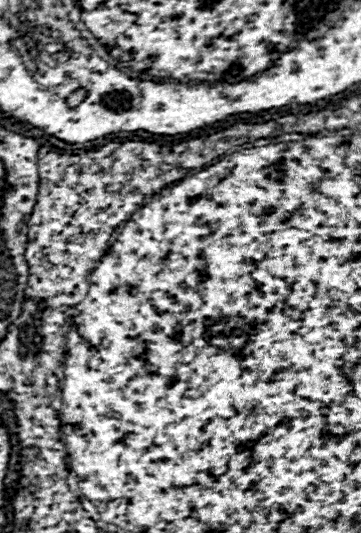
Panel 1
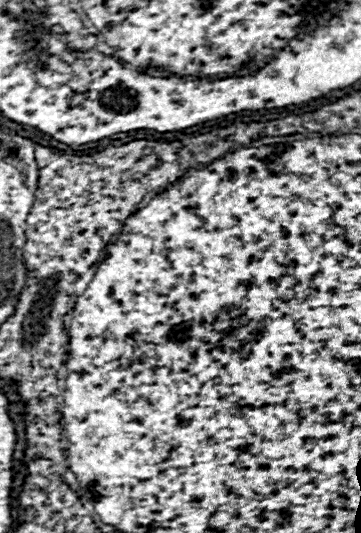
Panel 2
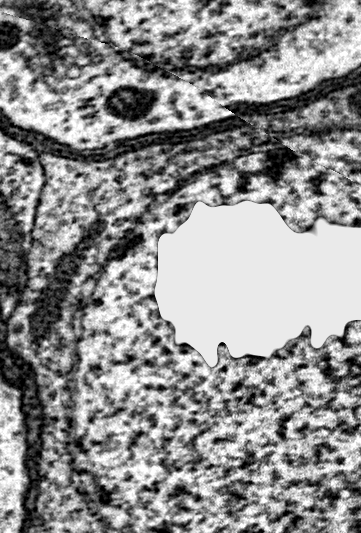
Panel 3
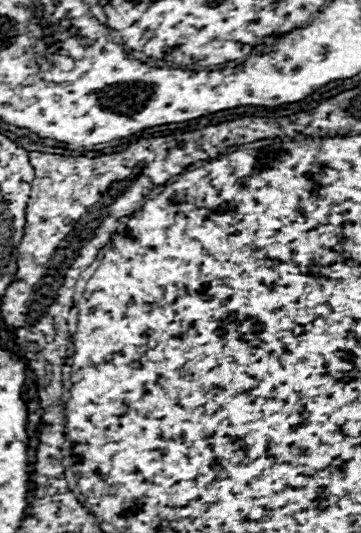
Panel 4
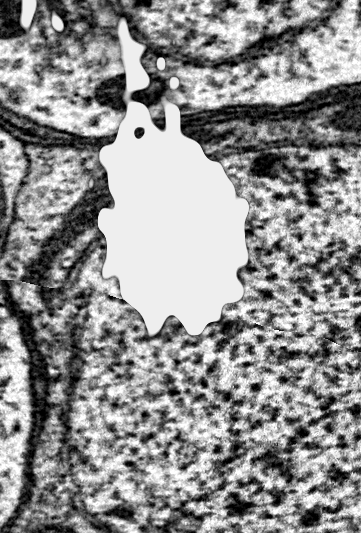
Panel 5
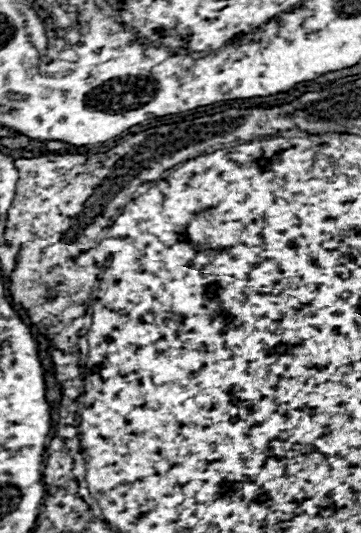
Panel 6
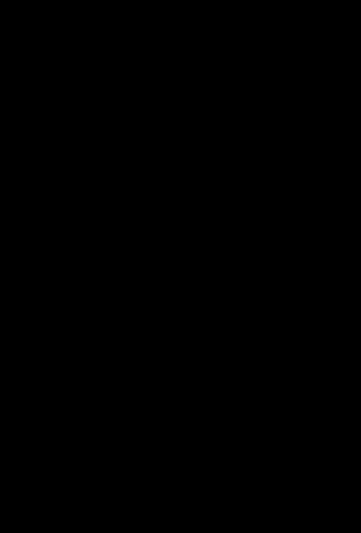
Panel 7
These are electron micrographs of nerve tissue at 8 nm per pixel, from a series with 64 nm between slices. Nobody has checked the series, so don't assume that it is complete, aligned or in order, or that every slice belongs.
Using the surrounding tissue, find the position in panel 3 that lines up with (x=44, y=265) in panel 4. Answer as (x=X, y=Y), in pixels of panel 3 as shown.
(x=51, y=269)

